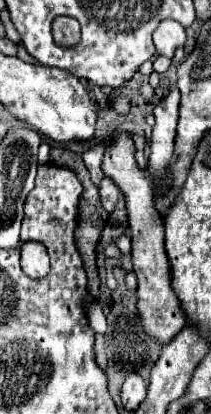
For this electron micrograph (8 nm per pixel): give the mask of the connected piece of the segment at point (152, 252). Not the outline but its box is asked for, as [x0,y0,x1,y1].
[103,133,185,343]

